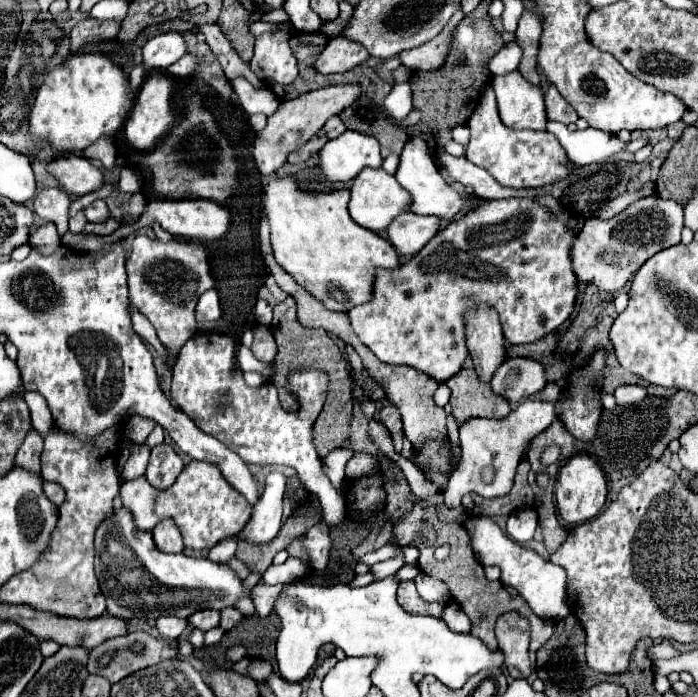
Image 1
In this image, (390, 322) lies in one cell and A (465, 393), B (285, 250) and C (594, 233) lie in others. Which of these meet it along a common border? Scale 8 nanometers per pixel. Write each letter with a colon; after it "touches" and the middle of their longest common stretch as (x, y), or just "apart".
A: touches (454, 375)
B: touches (372, 284)
C: touches (571, 258)

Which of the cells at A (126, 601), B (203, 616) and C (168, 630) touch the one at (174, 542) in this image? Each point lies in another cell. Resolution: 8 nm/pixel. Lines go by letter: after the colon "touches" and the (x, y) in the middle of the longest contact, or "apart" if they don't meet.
A: touches (163, 551)
B: apart
C: apart

